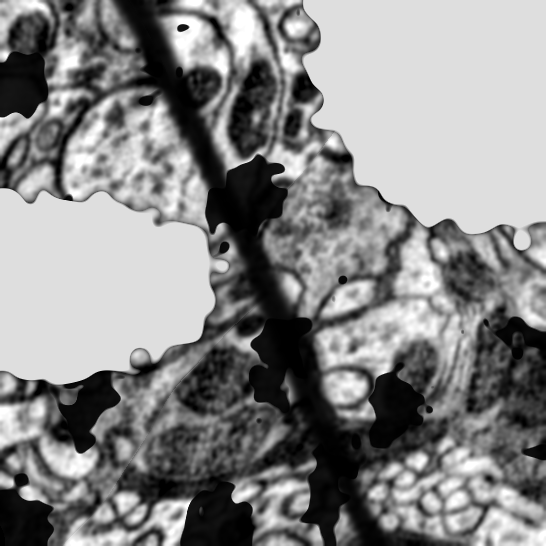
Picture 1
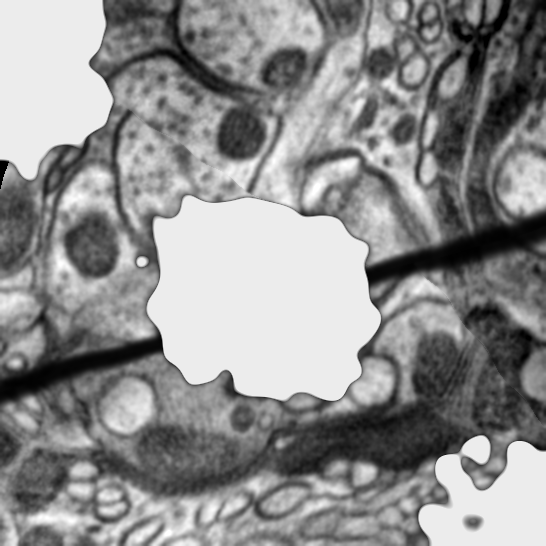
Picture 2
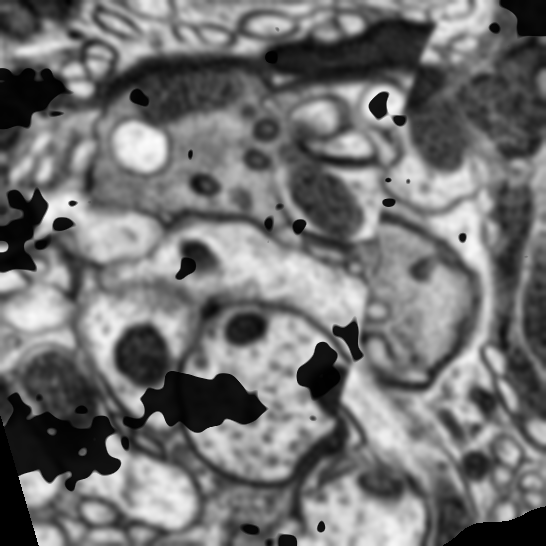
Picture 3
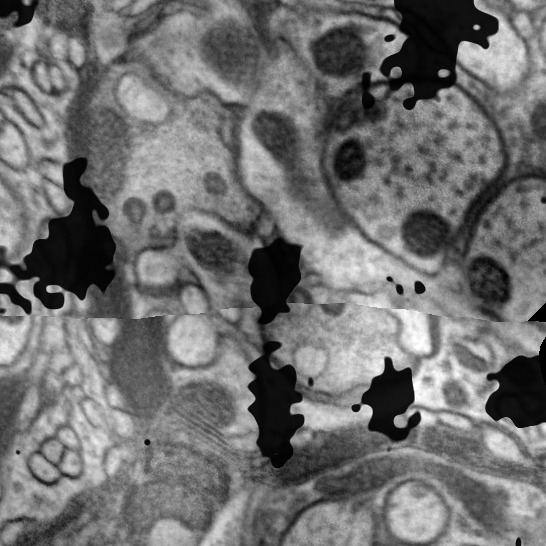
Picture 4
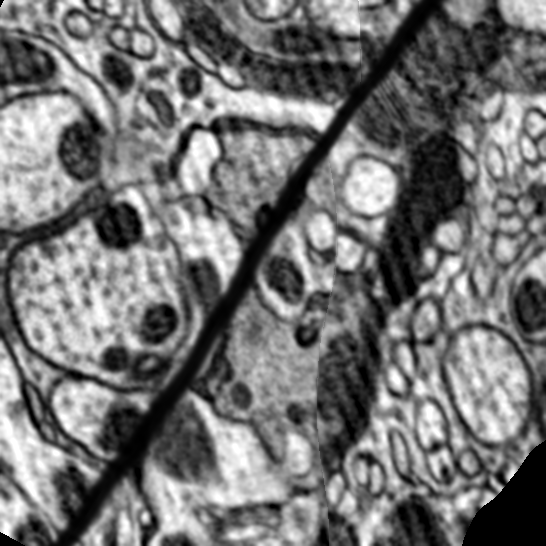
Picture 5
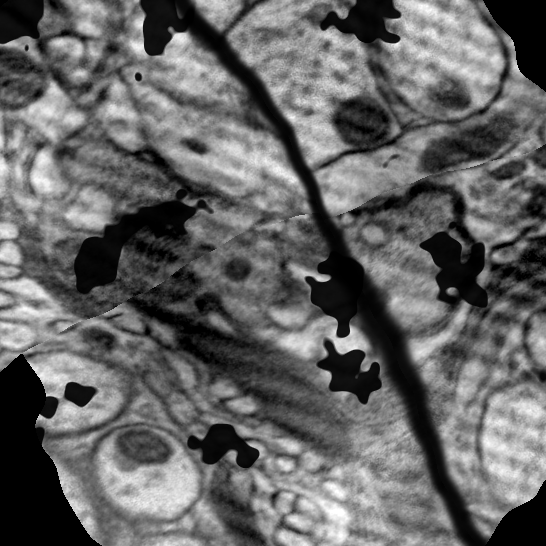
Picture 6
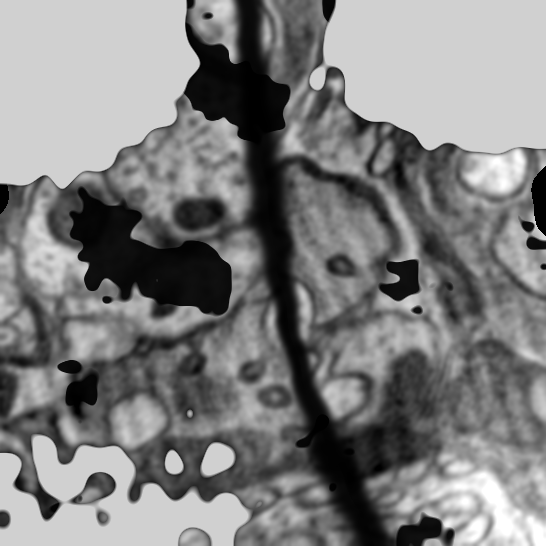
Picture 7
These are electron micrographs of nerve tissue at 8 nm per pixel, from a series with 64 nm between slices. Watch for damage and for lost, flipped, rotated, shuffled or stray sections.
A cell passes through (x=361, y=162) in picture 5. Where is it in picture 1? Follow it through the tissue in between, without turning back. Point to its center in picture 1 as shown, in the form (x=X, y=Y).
(x=340, y=388)

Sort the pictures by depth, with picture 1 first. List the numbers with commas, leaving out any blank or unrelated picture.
1, 6, 7, 3, 2, 4, 5

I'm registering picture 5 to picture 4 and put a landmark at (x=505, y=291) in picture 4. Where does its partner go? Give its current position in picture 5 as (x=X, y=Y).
(x=66, y=137)

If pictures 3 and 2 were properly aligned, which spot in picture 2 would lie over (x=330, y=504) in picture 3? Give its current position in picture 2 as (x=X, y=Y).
(x=230, y=60)

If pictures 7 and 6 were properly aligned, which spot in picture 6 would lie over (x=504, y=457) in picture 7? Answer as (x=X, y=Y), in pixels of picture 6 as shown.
(x=370, y=514)

